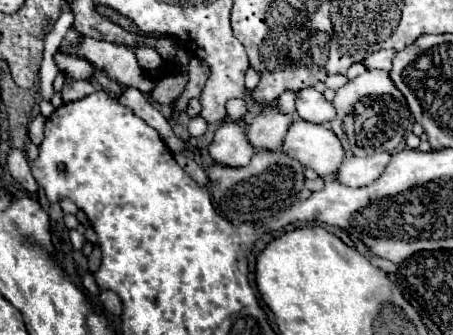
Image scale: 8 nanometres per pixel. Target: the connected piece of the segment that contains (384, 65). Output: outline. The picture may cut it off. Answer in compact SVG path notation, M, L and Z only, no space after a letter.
M378 50L378 52L370 54L370 58L366 58L366 60L364 60L364 64L366 64L368 68L380 68L380 70L390 70L394 54L398 54L398 52L396 52L396 50Z

